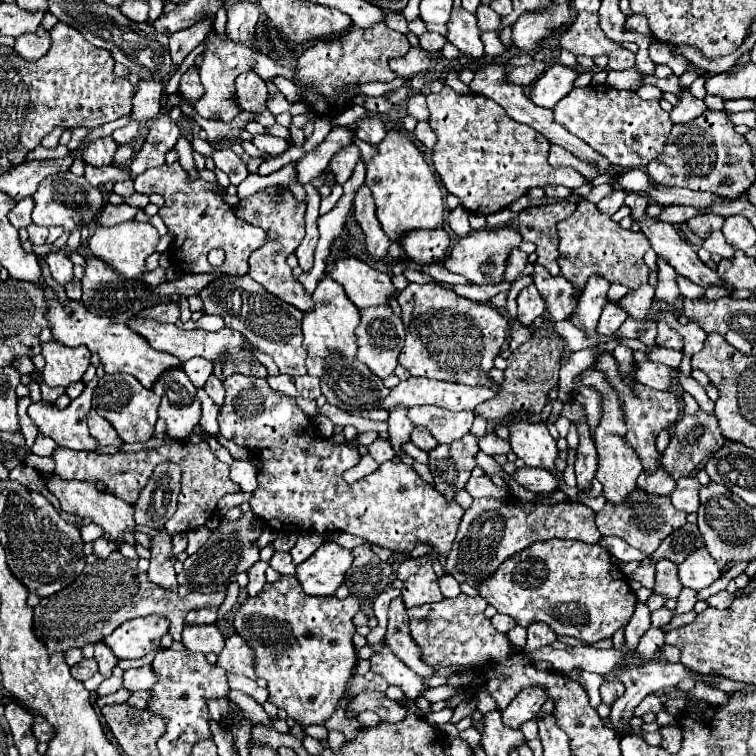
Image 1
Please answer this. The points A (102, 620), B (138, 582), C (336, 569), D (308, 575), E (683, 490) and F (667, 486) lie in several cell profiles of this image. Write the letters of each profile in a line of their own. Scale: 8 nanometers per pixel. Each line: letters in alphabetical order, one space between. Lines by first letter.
A B
C D
E
F

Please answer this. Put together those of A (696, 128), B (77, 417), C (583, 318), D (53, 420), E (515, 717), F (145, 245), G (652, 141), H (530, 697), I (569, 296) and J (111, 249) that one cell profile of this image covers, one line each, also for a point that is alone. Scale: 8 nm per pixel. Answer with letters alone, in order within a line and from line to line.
A
B D
C
E H
F J
G
I

